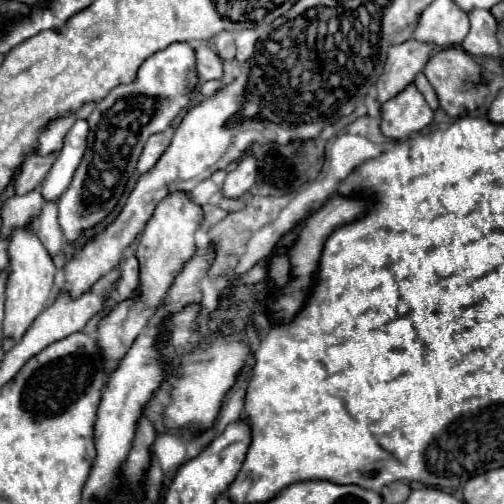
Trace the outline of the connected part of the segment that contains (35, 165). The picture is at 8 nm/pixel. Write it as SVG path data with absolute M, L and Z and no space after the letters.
M50 152L50 156L30 156L24 160L20 172L14 178L14 186L16 186L16 194L26 194L34 188L38 188L42 184L42 180L46 178L46 172L50 172L50 164L54 164L54 156L58 156L58 152Z

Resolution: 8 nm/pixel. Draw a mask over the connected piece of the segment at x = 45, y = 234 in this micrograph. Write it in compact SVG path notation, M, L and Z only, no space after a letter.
M46 202L42 208L40 218L36 220L36 234L50 252L50 256L56 256L62 248L64 236L62 228L58 224L58 204L56 202Z

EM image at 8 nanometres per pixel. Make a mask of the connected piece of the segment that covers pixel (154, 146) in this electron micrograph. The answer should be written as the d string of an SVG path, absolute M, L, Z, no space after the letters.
M160 132L160 134L152 134L148 138L148 142L146 142L146 146L144 146L142 154L140 154L140 160L138 160L138 172L140 174L148 172L158 162L162 152L168 148L170 140L172 140L172 132L170 134L168 132Z

